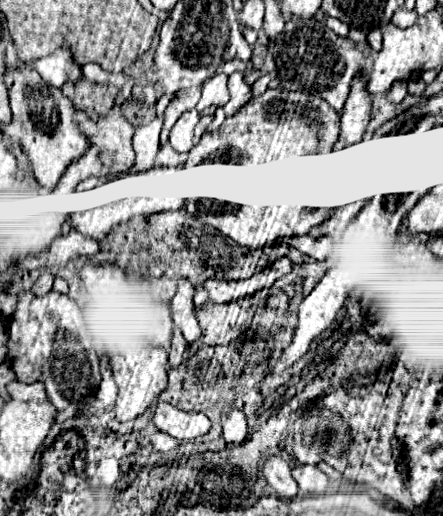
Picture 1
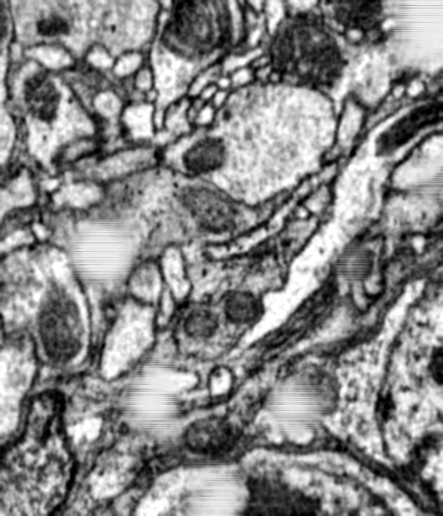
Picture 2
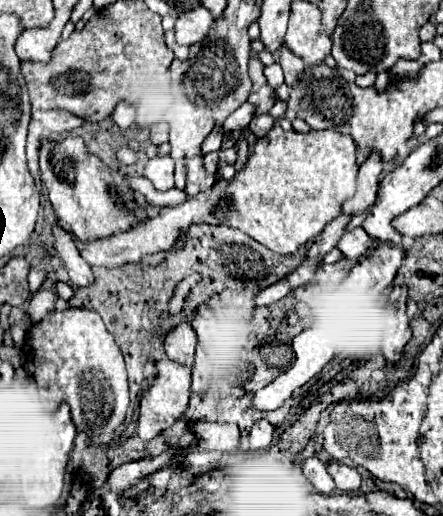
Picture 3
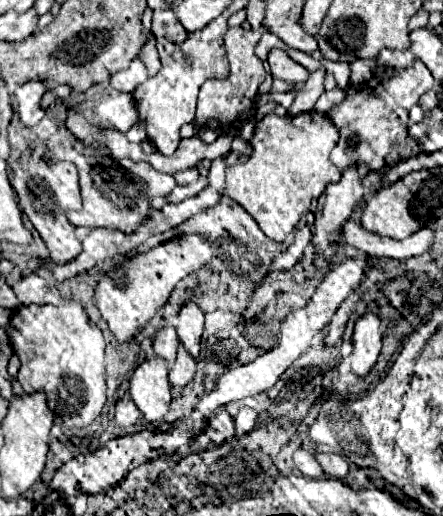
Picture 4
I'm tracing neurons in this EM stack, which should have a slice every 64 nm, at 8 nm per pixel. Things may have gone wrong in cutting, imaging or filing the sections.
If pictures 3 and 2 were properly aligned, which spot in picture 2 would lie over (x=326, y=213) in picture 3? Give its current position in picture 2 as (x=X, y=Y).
(x=301, y=170)

